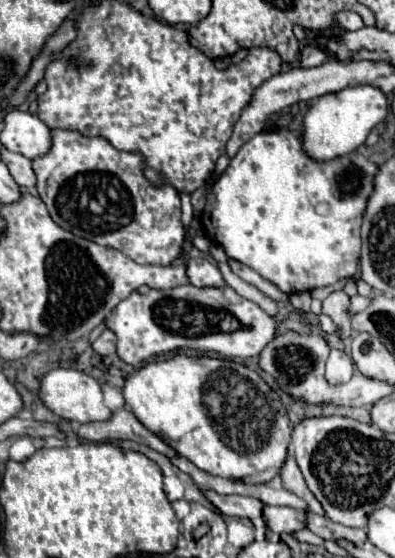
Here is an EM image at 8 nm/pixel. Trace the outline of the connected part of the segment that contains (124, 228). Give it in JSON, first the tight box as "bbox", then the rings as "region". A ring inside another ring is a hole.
{"bbox":[33,131,185,265],"region":[[[53,131],[53,147],[47,155],[33,159],[33,169],[37,175],[37,191],[51,219],[69,233],[89,239],[93,243],[119,249],[129,255],[135,263],[149,265],[171,265],[181,253],[181,243],[185,227],[181,225],[181,201],[173,187],[153,187],[143,175],[143,157],[139,153],[125,155],[115,149],[103,137],[83,137],[77,131]]]}

